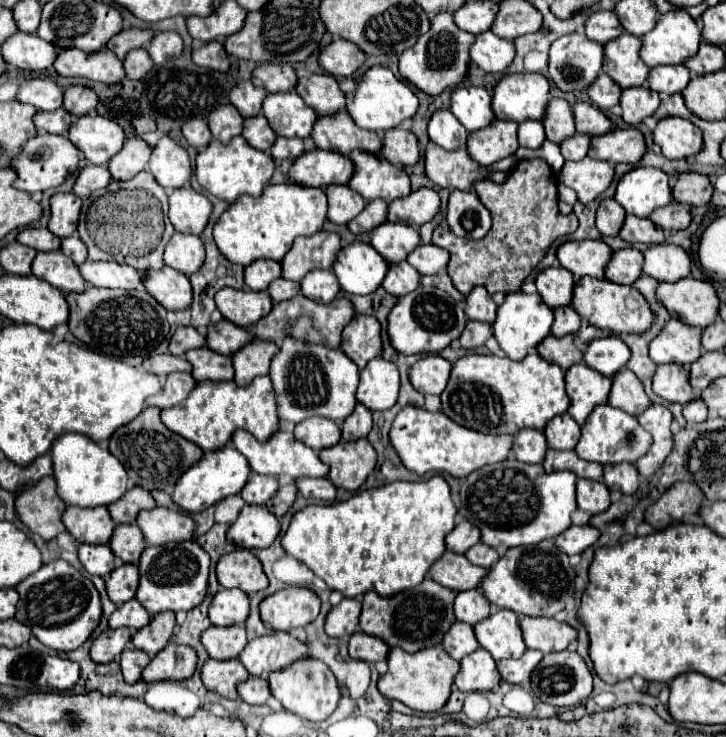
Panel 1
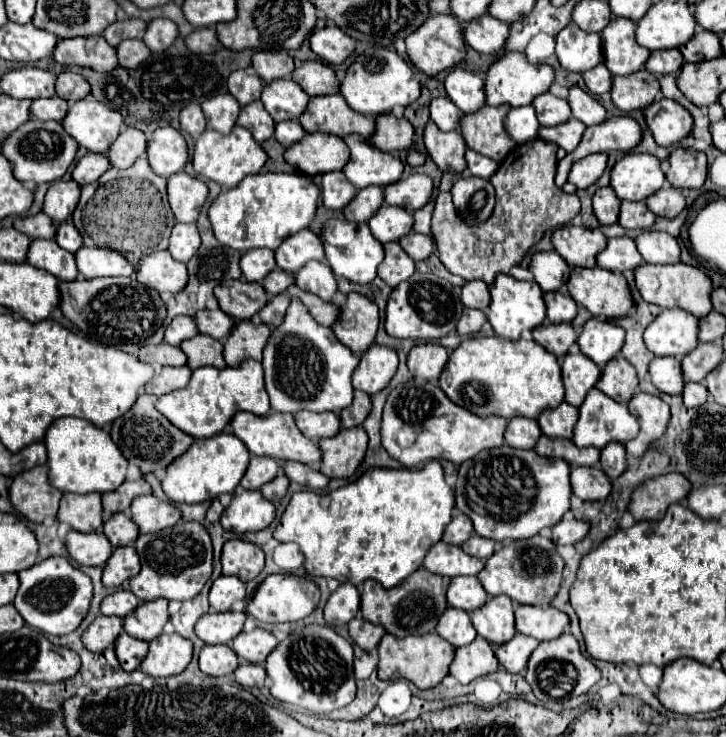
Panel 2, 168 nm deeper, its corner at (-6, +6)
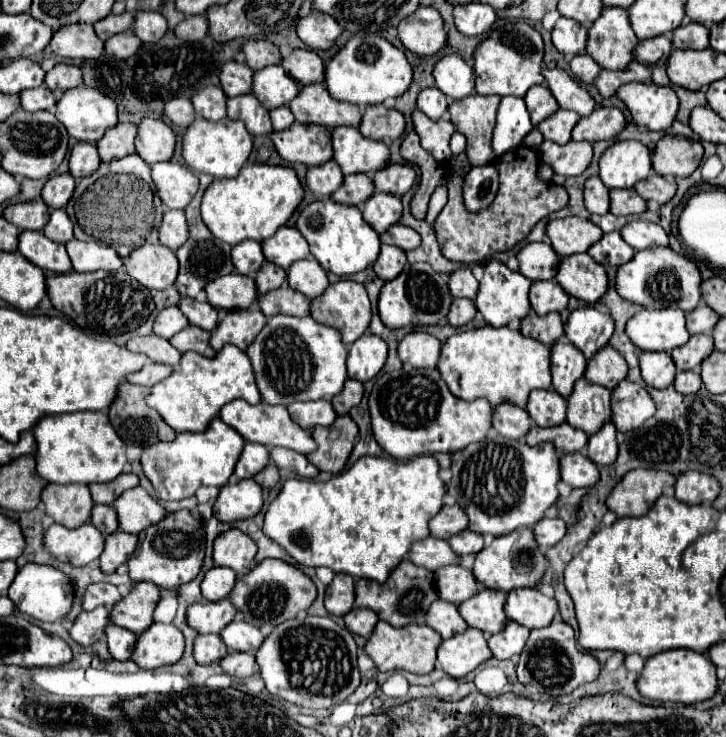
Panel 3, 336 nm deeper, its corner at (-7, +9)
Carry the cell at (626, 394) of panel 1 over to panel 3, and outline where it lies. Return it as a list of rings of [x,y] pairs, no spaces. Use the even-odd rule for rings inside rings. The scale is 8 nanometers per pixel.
[[[604,346],[592,360],[588,360],[588,368],[584,378],[592,384],[600,384],[608,390],[614,390],[628,376],[628,364],[620,352],[612,346]]]

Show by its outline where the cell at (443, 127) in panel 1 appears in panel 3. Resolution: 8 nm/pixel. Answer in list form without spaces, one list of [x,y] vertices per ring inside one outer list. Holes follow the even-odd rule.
[[[426,88],[418,94],[418,108],[432,120],[440,120],[448,112],[448,98],[438,88]]]

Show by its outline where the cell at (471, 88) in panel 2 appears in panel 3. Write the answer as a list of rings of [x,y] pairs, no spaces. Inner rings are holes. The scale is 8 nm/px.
[[[458,54],[444,56],[434,68],[436,86],[448,96],[448,100],[462,100],[474,94],[476,74]]]

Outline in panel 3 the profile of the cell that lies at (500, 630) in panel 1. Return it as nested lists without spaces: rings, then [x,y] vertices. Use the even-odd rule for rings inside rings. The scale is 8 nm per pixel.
[[[482,588],[476,596],[468,598],[468,602],[462,602],[460,614],[462,618],[472,626],[482,630],[484,634],[500,634],[508,622],[508,616],[504,612],[506,604],[506,594],[496,592],[496,590],[486,590]]]

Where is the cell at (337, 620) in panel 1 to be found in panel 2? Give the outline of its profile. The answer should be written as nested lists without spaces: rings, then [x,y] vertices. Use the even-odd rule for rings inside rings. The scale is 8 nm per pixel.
[[[351,583],[339,585],[327,605],[325,605],[325,621],[335,627],[335,625],[347,625],[355,615],[359,613],[359,591]]]

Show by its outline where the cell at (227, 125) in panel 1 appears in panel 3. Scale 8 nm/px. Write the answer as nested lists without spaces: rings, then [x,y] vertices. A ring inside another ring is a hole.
[[[220,86],[216,88],[204,88],[192,96],[192,104],[196,108],[196,114],[200,112],[206,120],[218,122],[226,118],[226,100],[228,96]]]

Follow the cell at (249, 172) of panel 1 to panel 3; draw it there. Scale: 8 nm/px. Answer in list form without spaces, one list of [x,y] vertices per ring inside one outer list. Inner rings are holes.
[[[196,118],[184,138],[182,138],[182,156],[186,164],[194,172],[204,172],[214,178],[236,178],[242,170],[242,166],[248,162],[252,154],[252,136],[244,128],[242,120],[220,120],[220,122],[208,122],[204,118]]]

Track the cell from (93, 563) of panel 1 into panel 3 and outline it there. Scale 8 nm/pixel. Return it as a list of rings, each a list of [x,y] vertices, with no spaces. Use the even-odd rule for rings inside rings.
[[[92,522],[80,528],[54,524],[44,534],[44,546],[64,562],[86,566],[88,562],[100,558],[100,552],[104,550],[104,536]]]

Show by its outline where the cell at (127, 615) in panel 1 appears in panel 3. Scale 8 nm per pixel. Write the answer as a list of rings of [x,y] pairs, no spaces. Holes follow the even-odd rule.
[[[92,584],[86,588],[86,594],[84,594],[84,610],[94,610],[98,606],[106,606],[106,608],[112,608],[114,604],[118,604],[122,600],[122,594],[118,592],[116,586],[112,584]]]

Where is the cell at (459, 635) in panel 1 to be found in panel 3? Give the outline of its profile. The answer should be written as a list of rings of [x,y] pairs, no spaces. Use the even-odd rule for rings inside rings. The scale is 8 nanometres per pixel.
[[[436,600],[432,604],[432,608],[428,610],[428,616],[426,616],[426,624],[430,628],[434,628],[442,638],[452,638],[456,634],[466,632],[466,628],[468,628],[466,620],[458,612],[458,606],[452,602],[446,602],[446,600]]]

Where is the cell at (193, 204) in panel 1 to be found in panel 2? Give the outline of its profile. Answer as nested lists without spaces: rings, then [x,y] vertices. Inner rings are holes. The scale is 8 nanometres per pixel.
[[[185,171],[171,175],[167,179],[167,199],[175,219],[181,223],[195,223],[207,199],[207,191],[209,189],[201,179],[191,177]]]

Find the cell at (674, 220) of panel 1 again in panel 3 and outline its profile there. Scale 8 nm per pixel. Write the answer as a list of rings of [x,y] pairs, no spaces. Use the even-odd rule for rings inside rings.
[[[652,174],[648,180],[642,180],[640,184],[636,184],[636,192],[646,200],[646,202],[656,202],[656,204],[668,204],[674,194],[676,194],[676,180],[668,178],[668,176],[660,176],[660,174]]]

